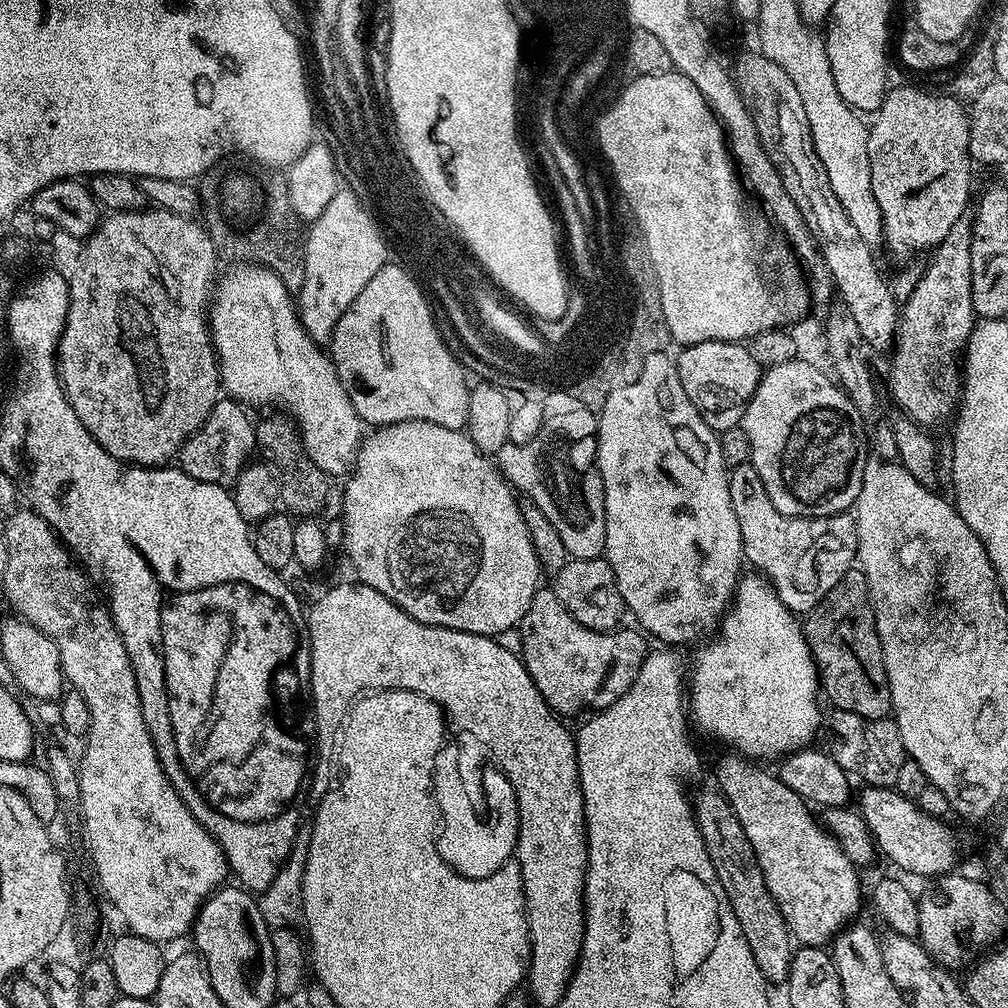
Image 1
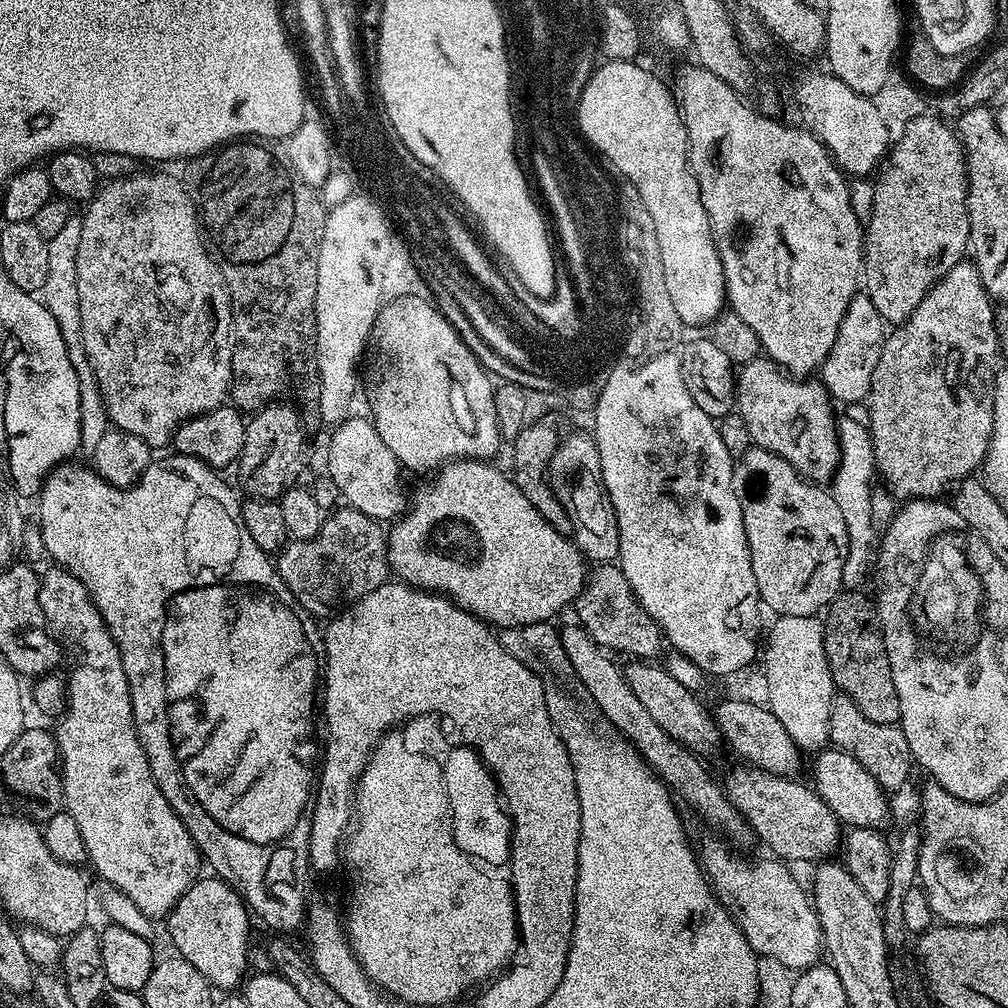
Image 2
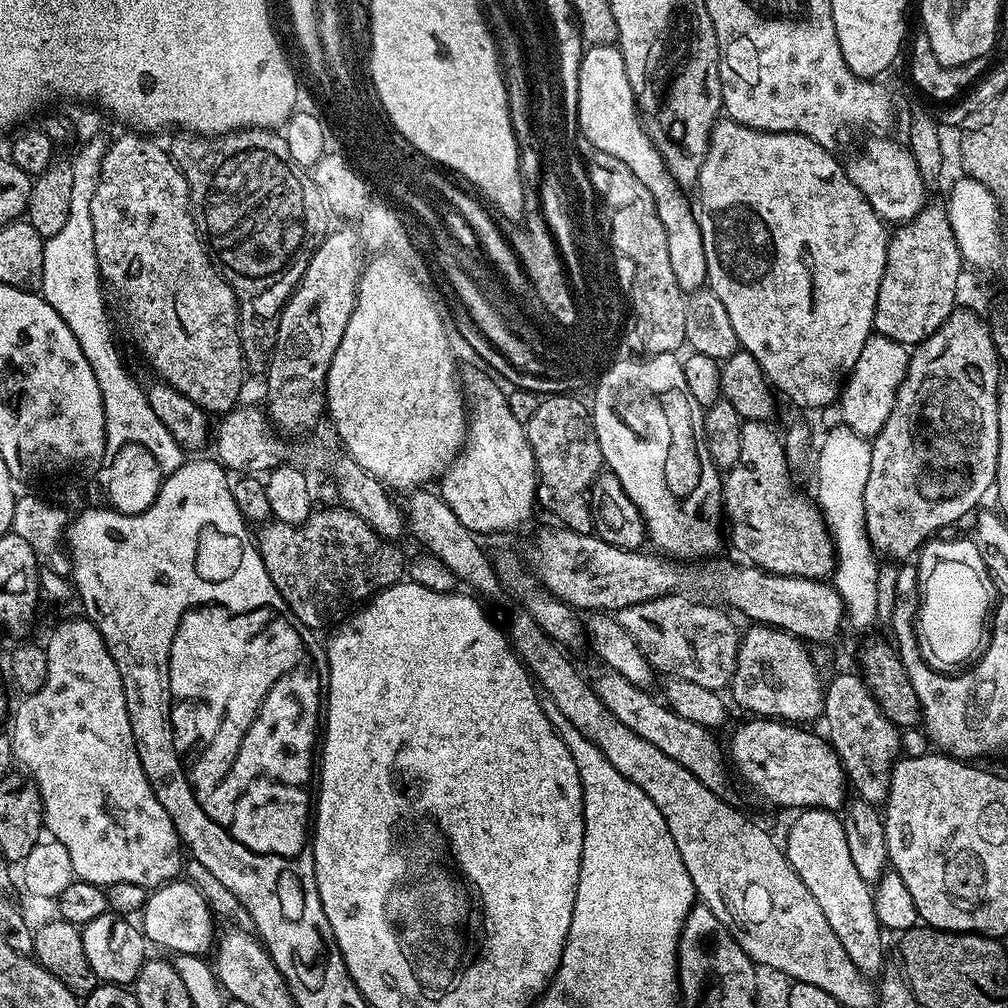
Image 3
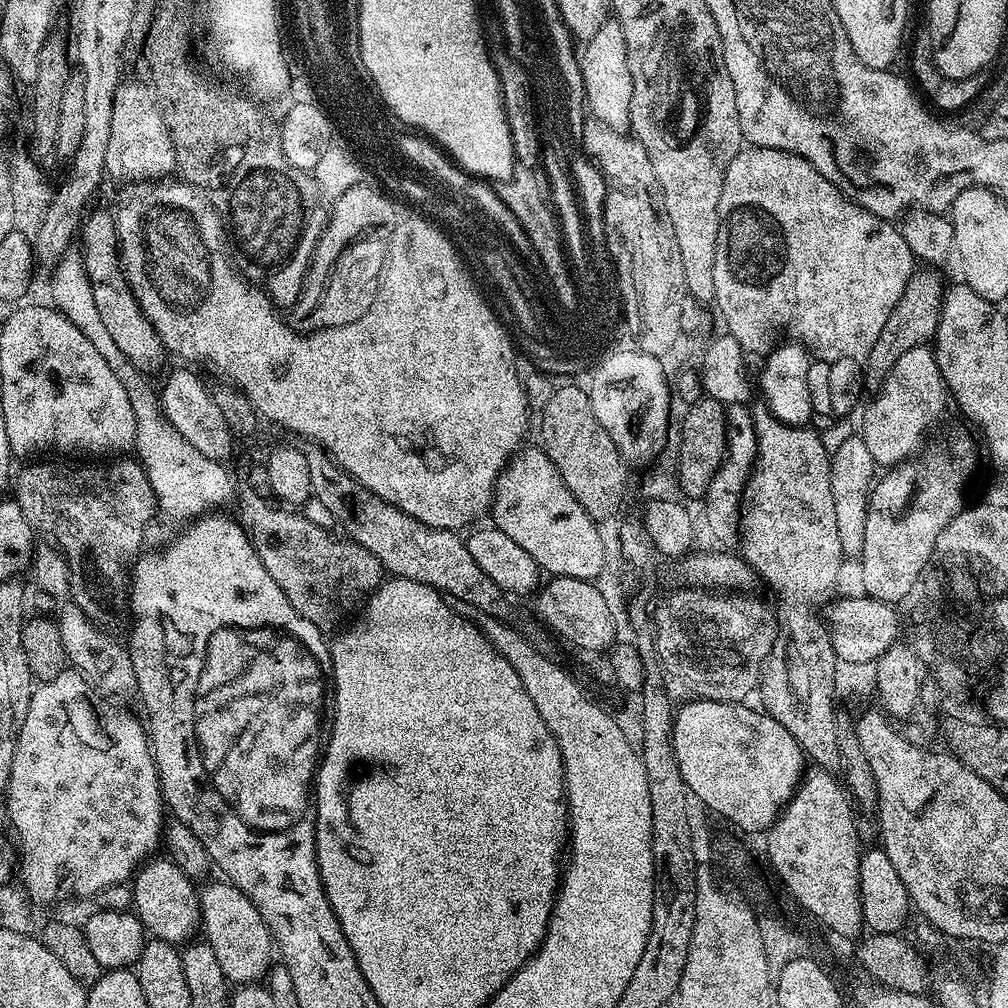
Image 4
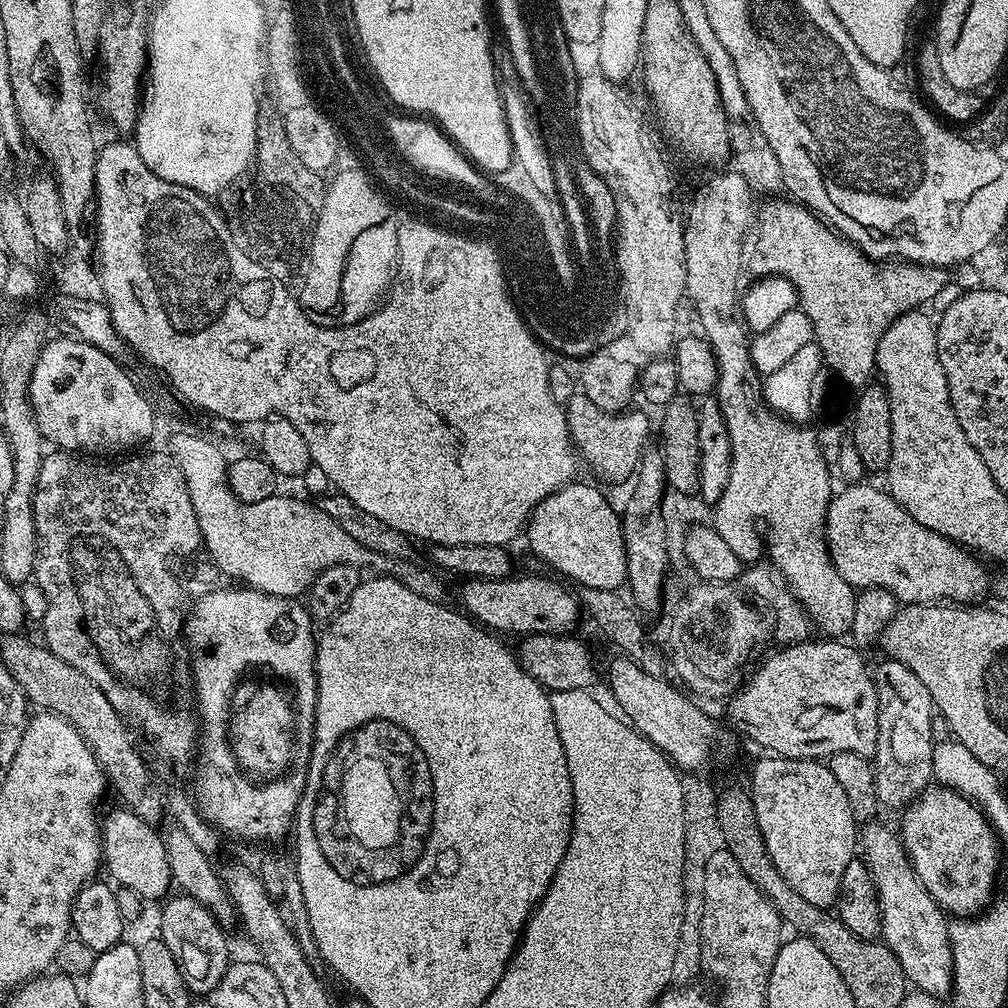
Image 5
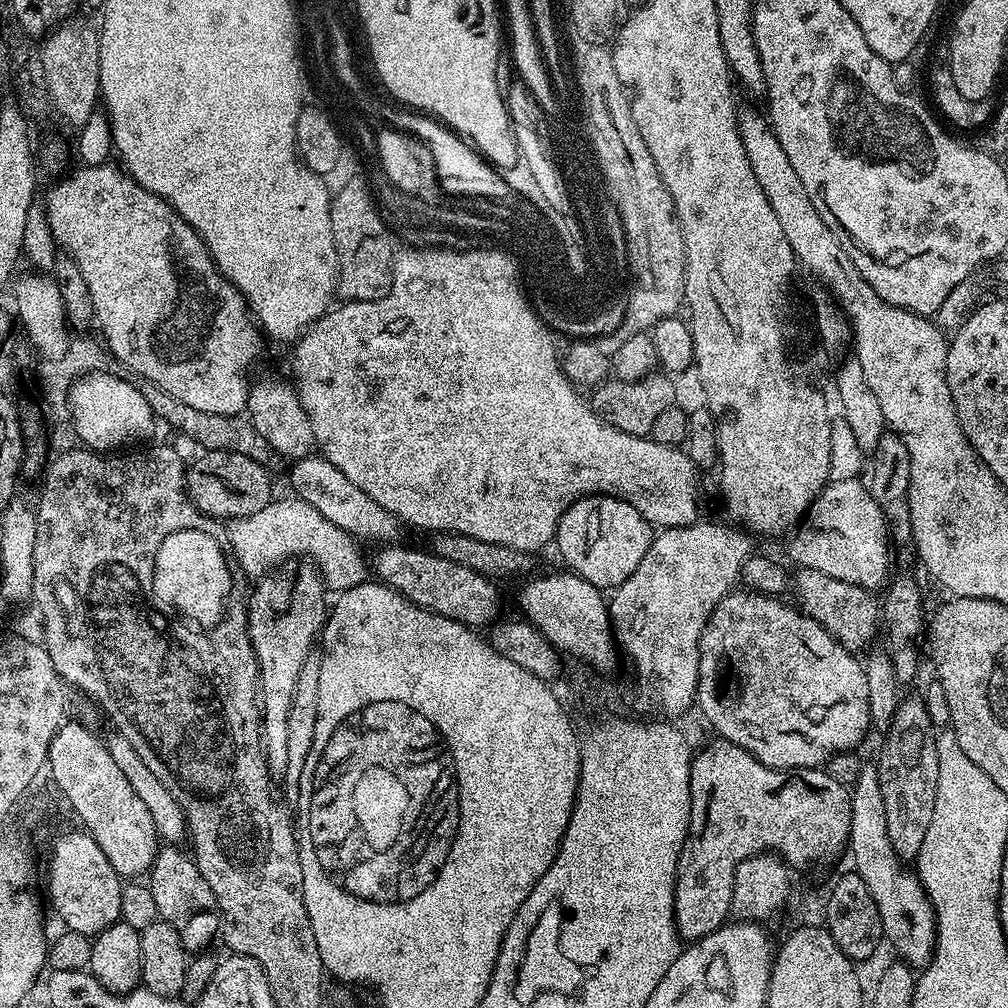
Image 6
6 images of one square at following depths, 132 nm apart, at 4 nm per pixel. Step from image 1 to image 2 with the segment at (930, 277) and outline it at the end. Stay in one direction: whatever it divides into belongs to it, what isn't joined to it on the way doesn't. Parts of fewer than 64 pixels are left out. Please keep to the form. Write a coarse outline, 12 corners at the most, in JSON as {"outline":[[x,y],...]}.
{"outline":[[971,259],[887,333],[868,391],[901,501],[984,463],[994,301]]}

